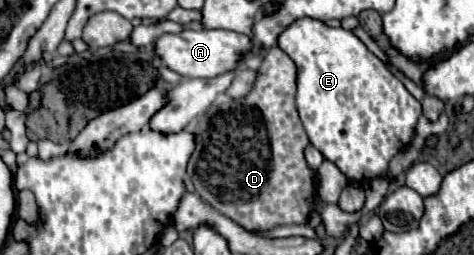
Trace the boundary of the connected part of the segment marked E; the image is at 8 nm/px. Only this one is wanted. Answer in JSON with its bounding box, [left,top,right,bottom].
[278,18,422,186]

